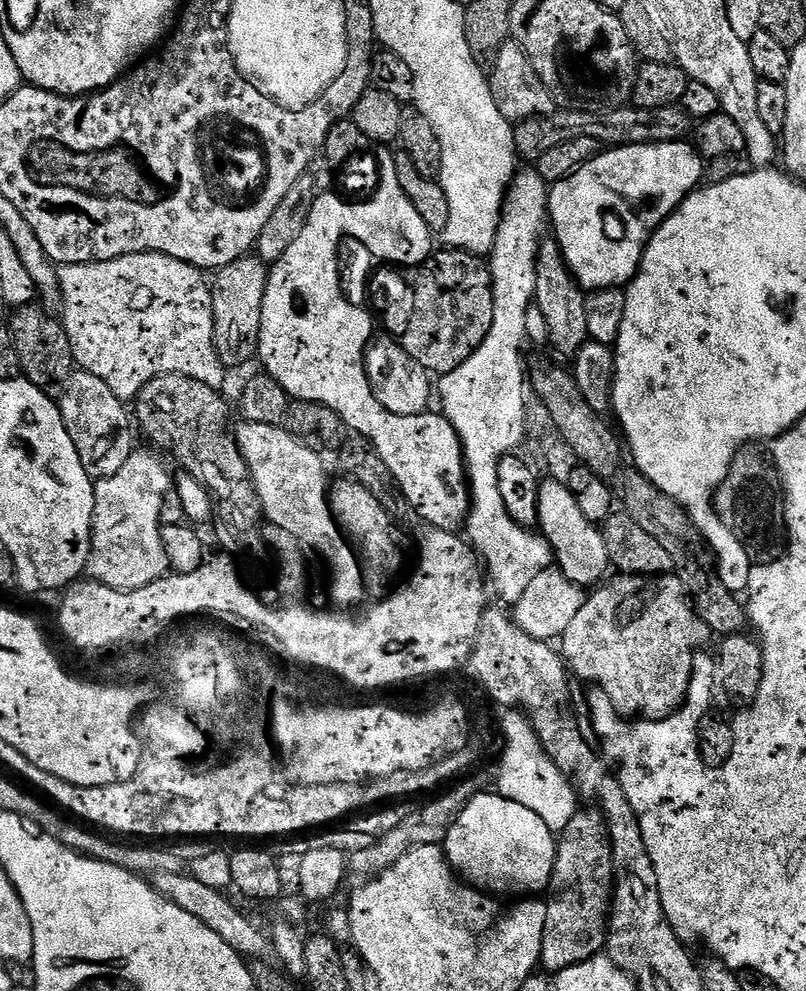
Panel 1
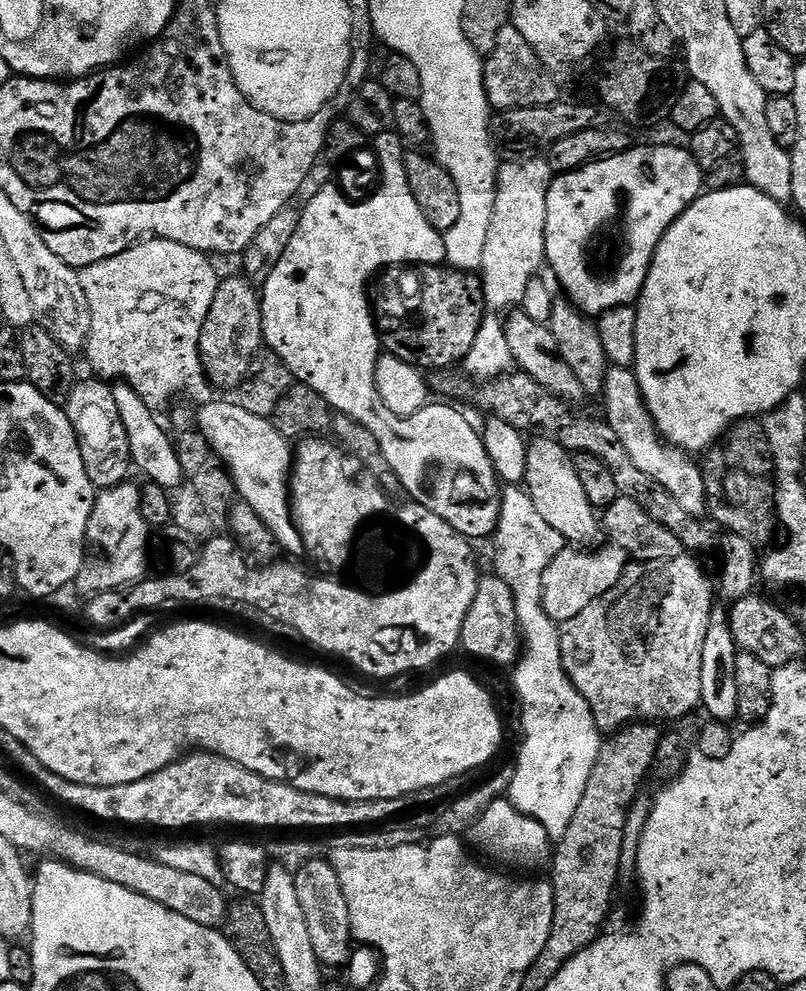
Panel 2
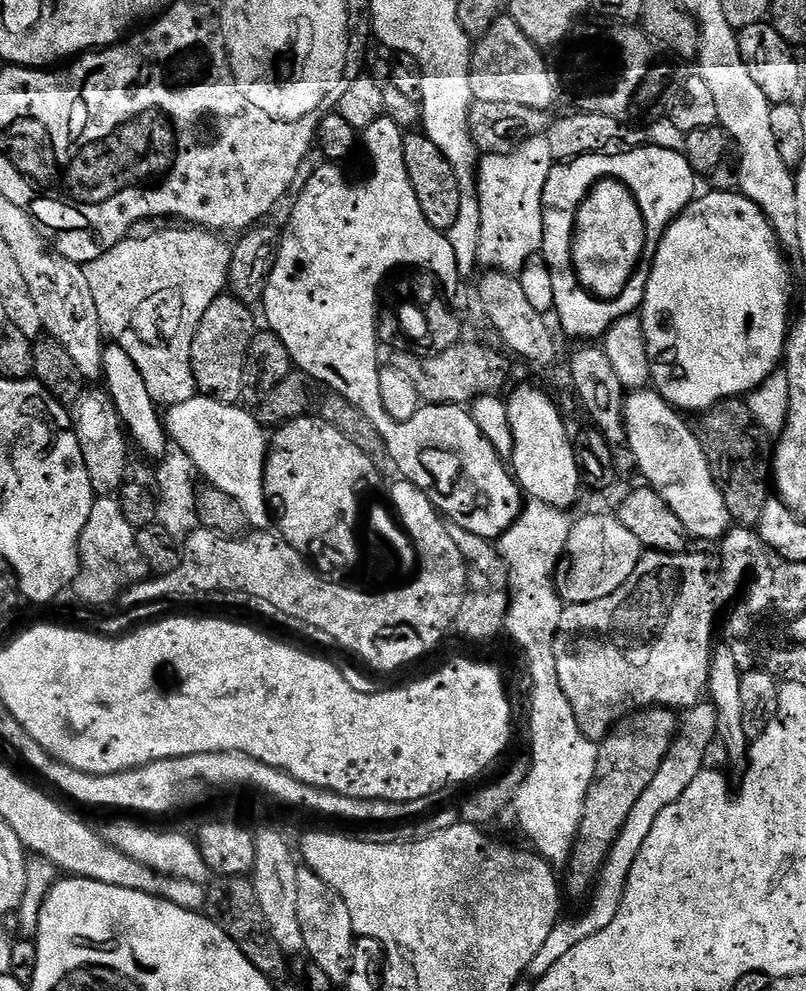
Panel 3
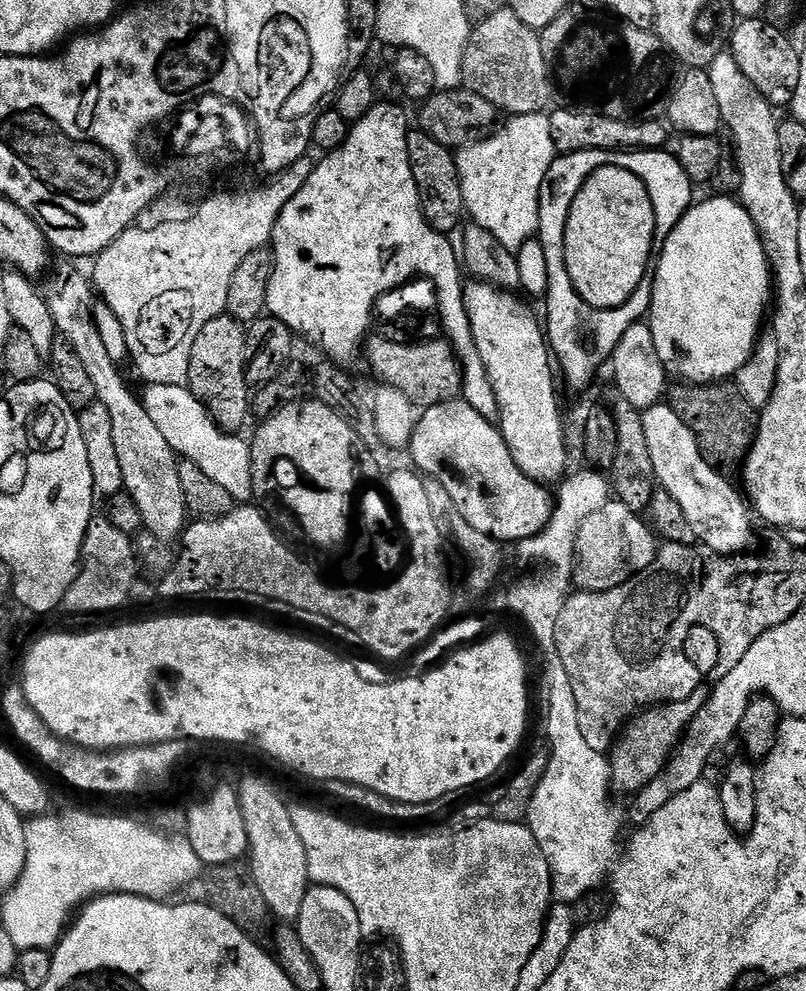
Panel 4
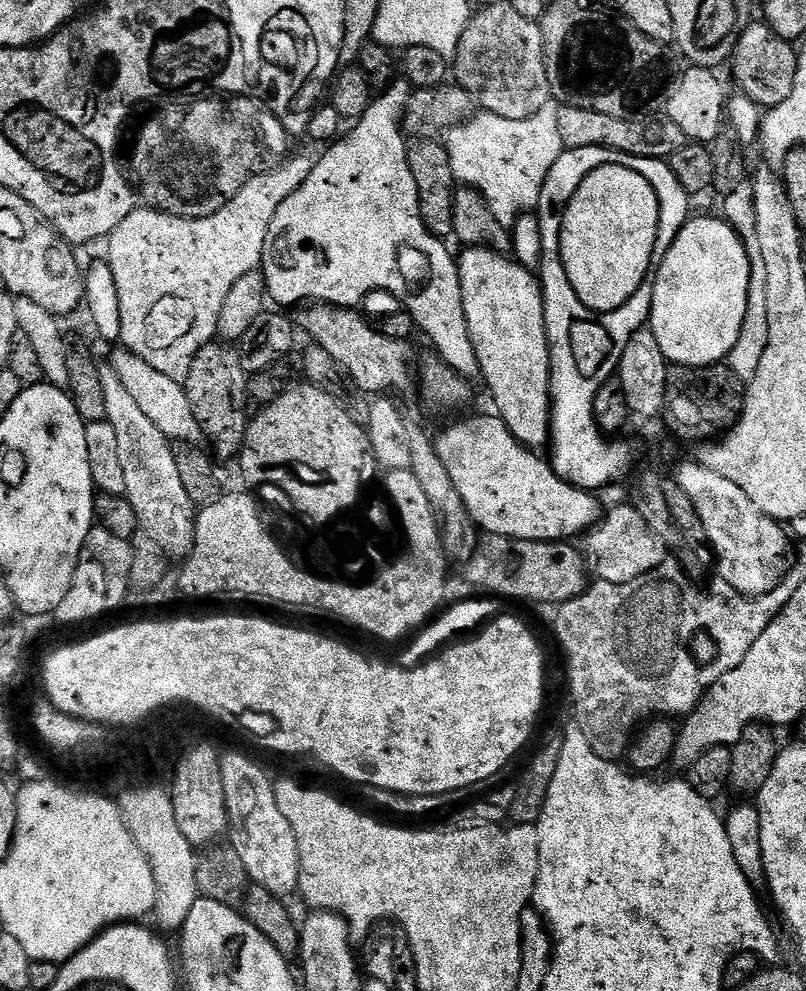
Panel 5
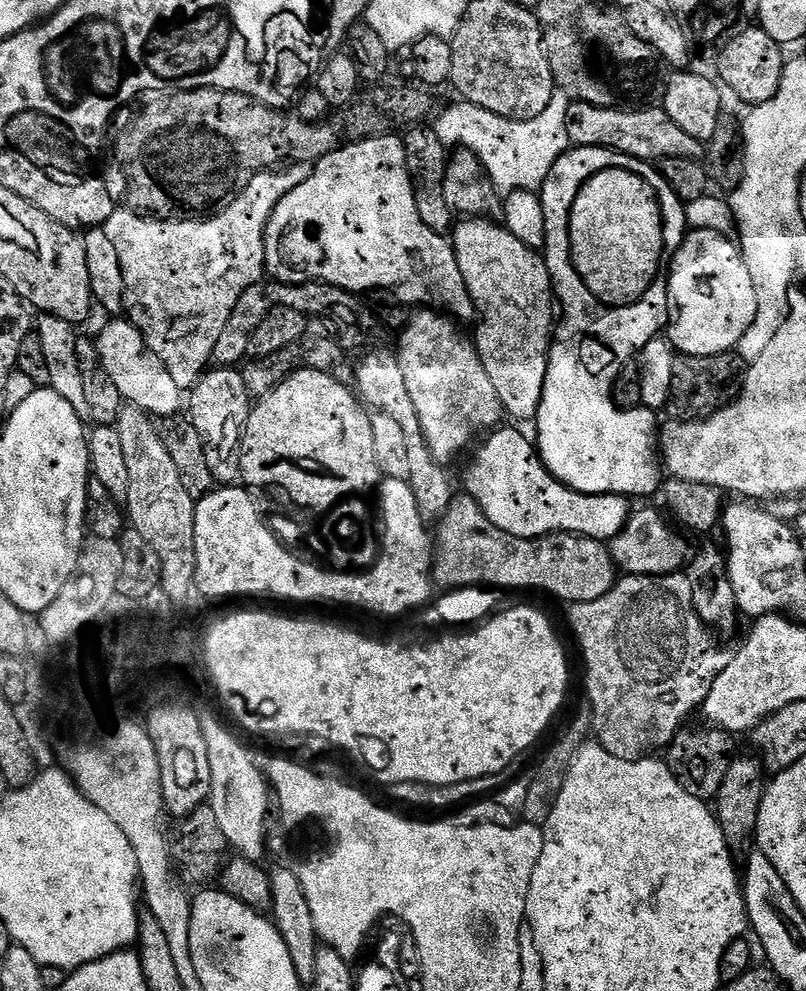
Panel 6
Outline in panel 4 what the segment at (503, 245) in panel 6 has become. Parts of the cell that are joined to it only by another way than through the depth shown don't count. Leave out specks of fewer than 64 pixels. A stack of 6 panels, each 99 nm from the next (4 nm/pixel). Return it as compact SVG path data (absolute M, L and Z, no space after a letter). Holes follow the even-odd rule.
M469 283L464 290L464 301L466 314L470 314L470 330L474 330L474 342L478 342L478 354L482 354L486 374L490 374L490 386L494 386L494 398L498 398L498 427L514 462L518 462L518 470L545 486L563 481L566 476L564 467L568 464L568 448L564 445L564 420L560 417L560 404L556 401L556 380L552 377L550 345L542 331L541 321L540 324L536 321L535 314L516 294L495 288L493 284Z

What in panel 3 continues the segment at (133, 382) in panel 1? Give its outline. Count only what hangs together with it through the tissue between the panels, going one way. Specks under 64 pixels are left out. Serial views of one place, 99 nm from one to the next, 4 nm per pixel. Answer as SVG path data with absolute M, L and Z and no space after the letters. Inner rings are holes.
M199 226L180 227L184 228L168 228L165 232L140 236L137 240L126 238L118 246L106 250L102 258L94 258L94 262L83 265L105 337L122 346L122 350L134 358L134 366L138 368L138 374L142 374L142 382L146 382L146 390L150 390L150 398L154 398L158 406L190 402L190 398L198 394L190 362L190 346L198 322L202 322L202 314L206 314L210 302L225 291L232 261L232 248L224 245L217 233Z

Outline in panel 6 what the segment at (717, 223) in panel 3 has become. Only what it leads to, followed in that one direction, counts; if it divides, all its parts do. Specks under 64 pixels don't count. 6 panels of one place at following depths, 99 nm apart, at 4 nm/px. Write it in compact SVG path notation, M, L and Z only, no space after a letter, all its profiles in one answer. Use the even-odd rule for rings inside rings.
M692 230L675 252L672 276L667 277L668 295L674 301L667 339L677 353L686 356L733 351L758 310L756 281L750 278L739 247L729 237Z

